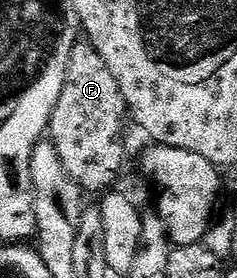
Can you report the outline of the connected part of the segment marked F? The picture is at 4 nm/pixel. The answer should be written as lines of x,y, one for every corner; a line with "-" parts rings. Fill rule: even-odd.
79,40
66,66
66,83
52,112
48,138
54,143
60,164
83,191
106,192
113,187
114,177
126,162
126,142
122,139
126,122
128,126
126,101
112,68
104,64
104,56
89,40

